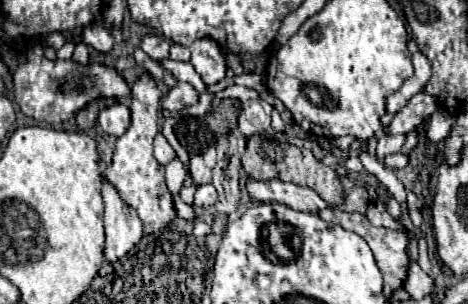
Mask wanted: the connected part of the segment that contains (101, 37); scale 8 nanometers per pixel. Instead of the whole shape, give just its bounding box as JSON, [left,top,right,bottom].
[82,24,112,52]

